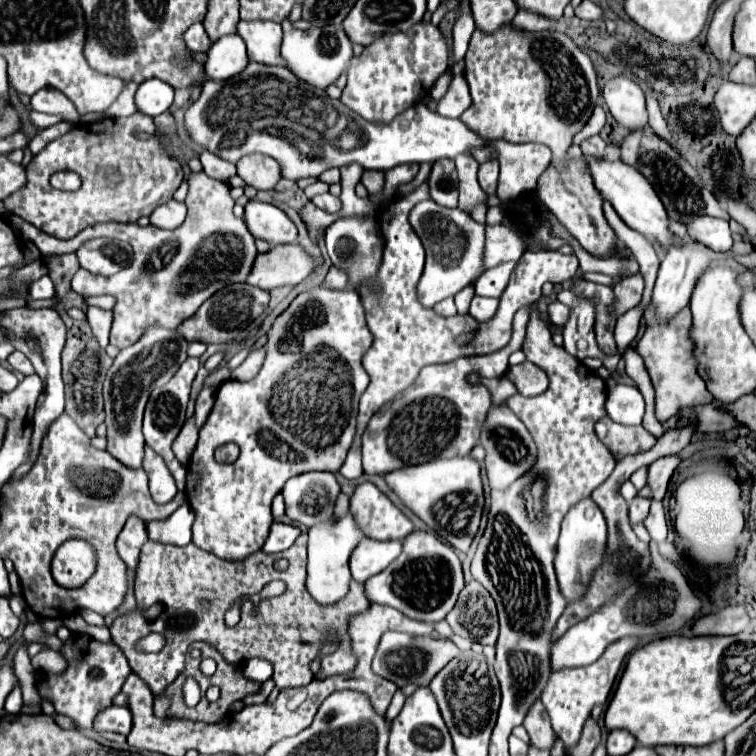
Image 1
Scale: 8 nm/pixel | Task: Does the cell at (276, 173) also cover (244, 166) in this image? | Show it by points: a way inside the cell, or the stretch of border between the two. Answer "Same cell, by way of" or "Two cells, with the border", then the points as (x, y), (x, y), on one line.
Same cell, by way of (260, 169)

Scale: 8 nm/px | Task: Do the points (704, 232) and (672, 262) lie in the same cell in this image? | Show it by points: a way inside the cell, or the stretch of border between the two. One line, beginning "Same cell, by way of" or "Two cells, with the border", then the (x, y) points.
Two cells, with the border (687, 237), (717, 253), (730, 251), (734, 242)

